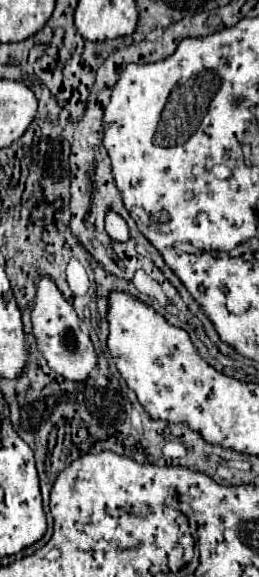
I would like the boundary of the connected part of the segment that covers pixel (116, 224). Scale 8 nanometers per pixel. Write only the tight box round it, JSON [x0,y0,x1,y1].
[106,210,130,242]

